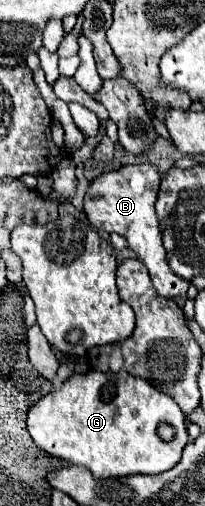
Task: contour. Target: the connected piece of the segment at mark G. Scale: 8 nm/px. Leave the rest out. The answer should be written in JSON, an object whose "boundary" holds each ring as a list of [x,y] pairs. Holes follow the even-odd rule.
{"boundary":[[[90,370],[86,374],[72,374],[66,382],[56,386],[38,404],[28,410],[28,432],[36,446],[50,456],[66,460],[70,464],[86,466],[96,478],[120,478],[130,474],[160,474],[174,468],[182,456],[188,442],[186,416],[180,406],[158,388],[150,386],[142,378],[128,372],[98,372]],[[162,424],[172,426],[174,438],[162,440],[158,428]]]}

